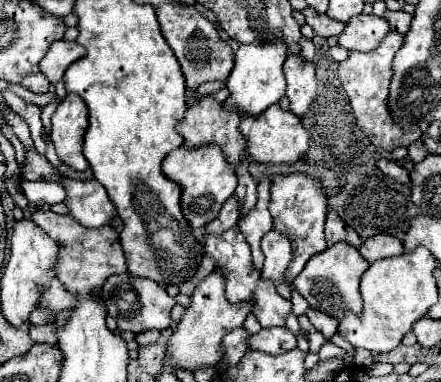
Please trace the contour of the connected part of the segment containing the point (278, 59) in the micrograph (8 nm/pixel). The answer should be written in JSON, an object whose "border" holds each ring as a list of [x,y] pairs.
{"border":[[[272,40],[266,44],[254,44],[254,42],[240,44],[236,50],[236,64],[226,80],[230,96],[226,98],[226,102],[222,102],[222,108],[246,116],[258,116],[268,106],[278,104],[286,88],[286,80],[282,74],[284,60],[286,60],[286,46],[280,40]]]}

